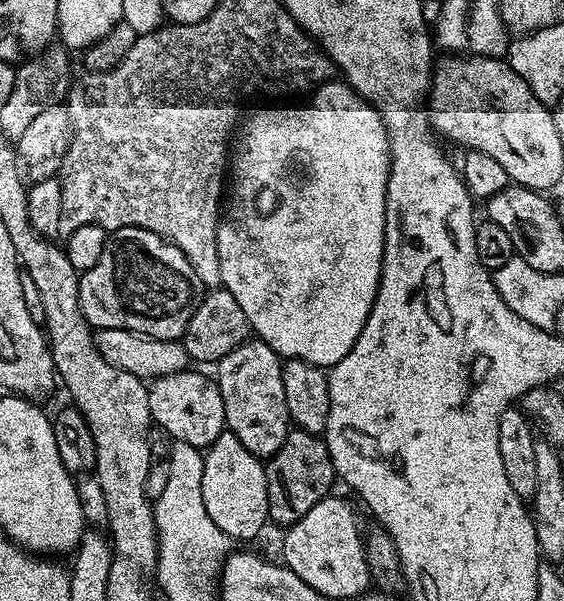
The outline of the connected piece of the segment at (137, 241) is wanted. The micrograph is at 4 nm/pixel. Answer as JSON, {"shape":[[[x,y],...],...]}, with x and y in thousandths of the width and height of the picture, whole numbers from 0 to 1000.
{"shape":[[[220,373],[191,391],[190,408],[186,416],[179,416],[172,443],[142,458],[144,516],[156,539],[168,549],[225,546],[230,552],[248,552],[252,559],[270,559],[280,566],[317,566],[330,554],[332,537],[342,529],[363,486],[353,458],[349,448],[339,441],[339,431],[316,404],[284,393],[266,376]]]}

